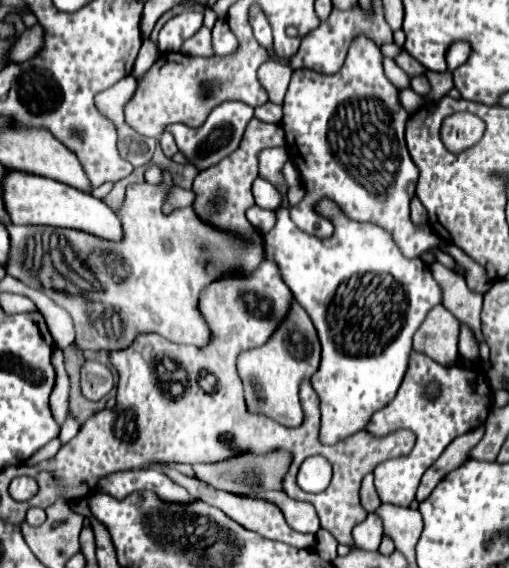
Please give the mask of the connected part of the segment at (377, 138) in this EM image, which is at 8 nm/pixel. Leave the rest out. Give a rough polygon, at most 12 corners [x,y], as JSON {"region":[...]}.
{"region":[[356,35],[342,69],[296,69],[282,129],[308,191],[292,207],[392,233],[406,257],[440,245],[410,219],[418,167],[382,53]]}

